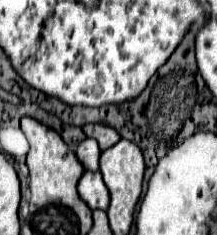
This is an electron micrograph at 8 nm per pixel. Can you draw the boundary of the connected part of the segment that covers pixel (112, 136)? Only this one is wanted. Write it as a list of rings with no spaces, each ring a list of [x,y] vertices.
[[[101,123],[85,125],[85,127],[83,127],[83,131],[85,131],[85,135],[87,135],[87,137],[97,139],[97,143],[99,143],[99,147],[101,147],[103,151],[105,151],[105,149],[109,149],[109,147],[113,147],[113,143],[117,143],[117,141],[121,139],[121,135],[119,135],[115,129],[107,127],[107,125],[101,125]]]

